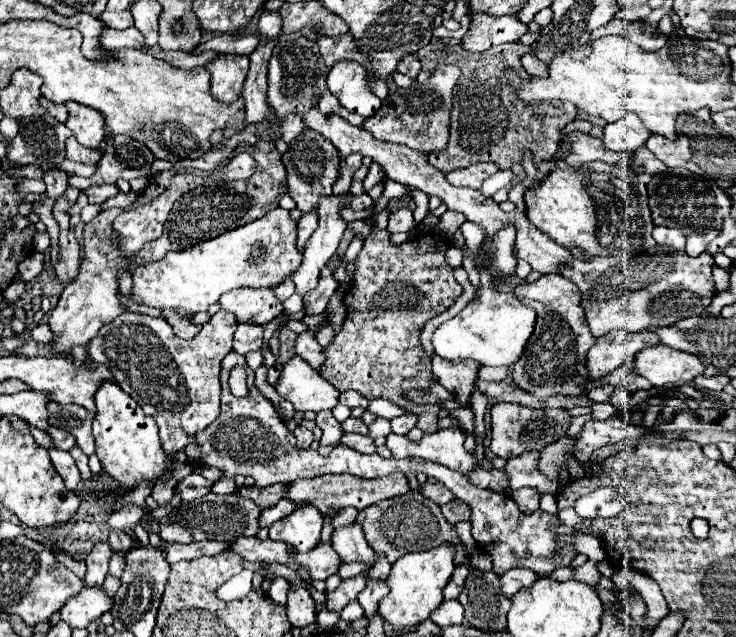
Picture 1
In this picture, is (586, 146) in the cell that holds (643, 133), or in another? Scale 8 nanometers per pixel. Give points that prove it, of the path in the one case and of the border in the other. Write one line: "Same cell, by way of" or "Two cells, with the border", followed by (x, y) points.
Two cells, with the border (602, 140), (604, 146), (608, 148), (608, 150), (611, 150), (612, 152), (626, 152), (626, 154), (629, 154)

